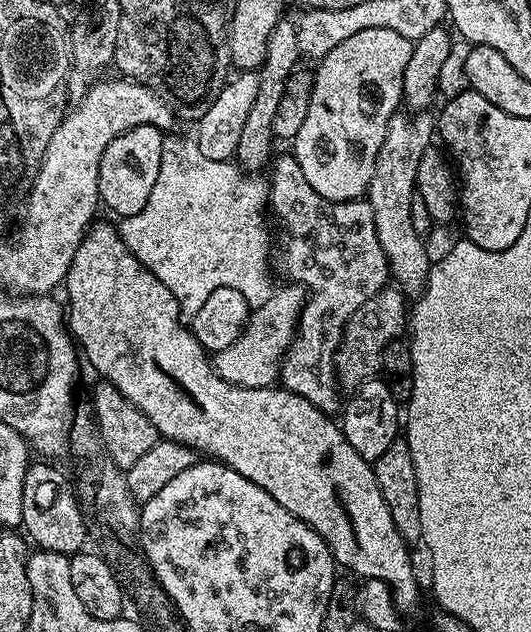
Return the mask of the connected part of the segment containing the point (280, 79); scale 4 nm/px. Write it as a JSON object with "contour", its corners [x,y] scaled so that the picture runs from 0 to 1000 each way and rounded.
{"contour":[[[524,32],[520,43],[512,43],[512,55],[505,59],[505,81],[493,95],[493,108],[484,111],[482,157],[475,161],[475,171],[467,174],[467,188],[460,188],[460,203],[452,207],[452,226],[444,244],[446,259],[473,277],[492,275],[510,259],[512,244],[518,241],[514,236],[516,229],[520,231],[516,215],[520,174],[527,169],[527,157],[535,150],[535,138],[542,125],[565,103],[565,68],[557,62],[559,47],[559,38],[552,32]]]}

